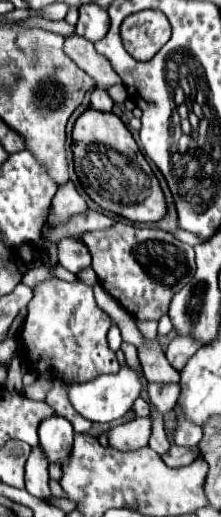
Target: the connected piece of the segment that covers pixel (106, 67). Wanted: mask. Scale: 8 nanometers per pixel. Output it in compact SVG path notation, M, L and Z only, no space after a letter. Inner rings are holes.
M77 33L65 37L63 51L77 63L77 67L81 67L87 75L91 75L97 81L97 87L107 89L115 83L123 83L121 77L117 77L111 63L107 61L107 57L97 53L93 43L87 41L85 37L79 37Z

